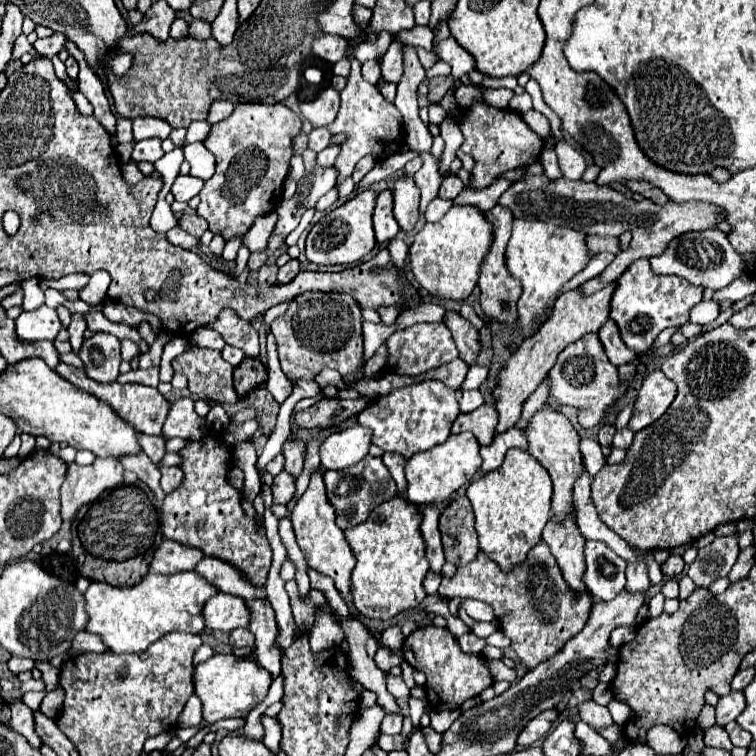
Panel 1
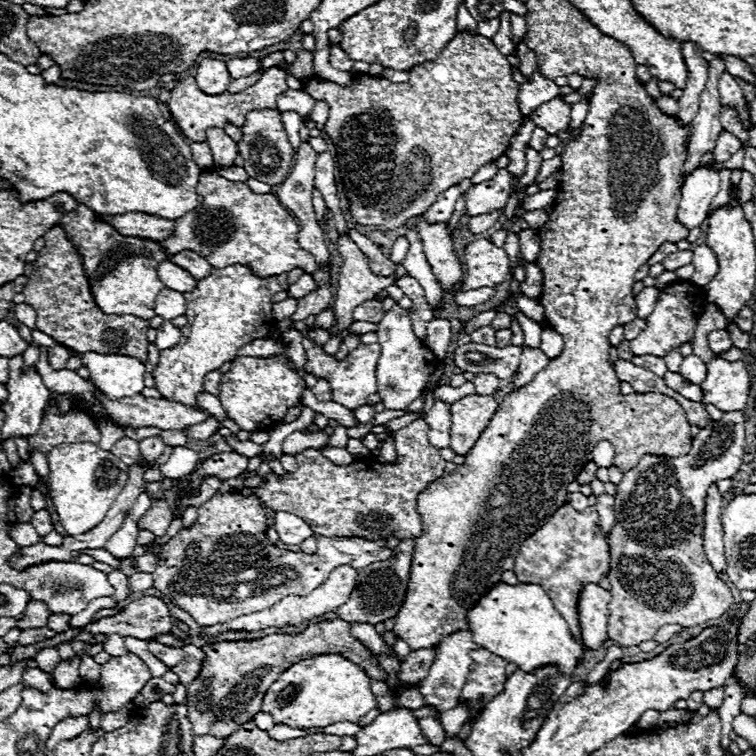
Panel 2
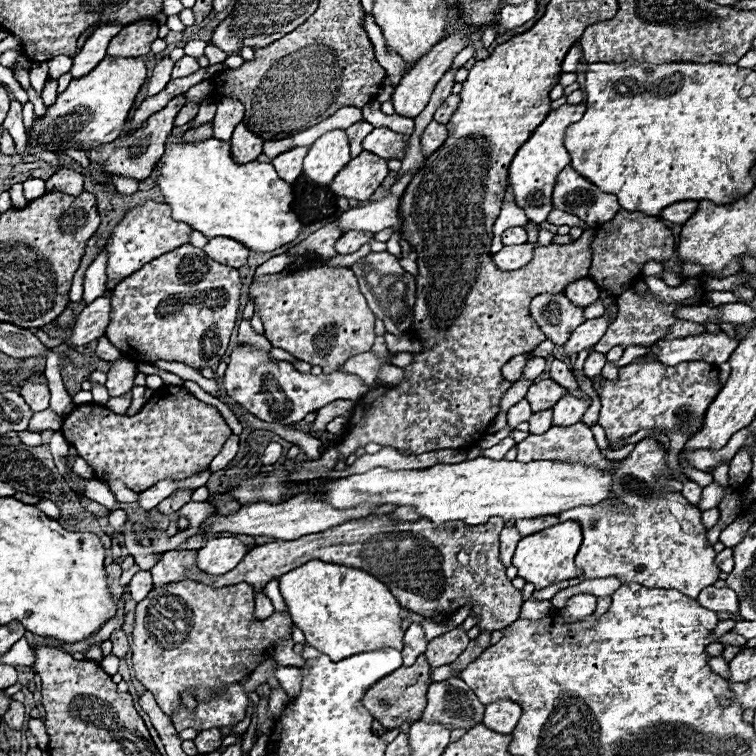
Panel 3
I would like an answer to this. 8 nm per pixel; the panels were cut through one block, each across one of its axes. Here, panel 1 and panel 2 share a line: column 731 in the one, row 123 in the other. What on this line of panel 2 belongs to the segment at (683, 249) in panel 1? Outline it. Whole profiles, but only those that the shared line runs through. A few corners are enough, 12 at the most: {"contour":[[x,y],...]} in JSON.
{"contour":[[278,110],[246,114],[238,152],[248,176],[282,184],[294,150]]}

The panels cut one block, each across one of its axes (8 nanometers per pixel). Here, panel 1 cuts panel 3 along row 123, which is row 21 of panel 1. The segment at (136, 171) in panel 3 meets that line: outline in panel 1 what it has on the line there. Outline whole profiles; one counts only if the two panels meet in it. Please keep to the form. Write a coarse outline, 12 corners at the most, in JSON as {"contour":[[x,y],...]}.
{"contour":[[154,2],[144,22],[132,32],[168,38],[176,12],[166,2]]}

